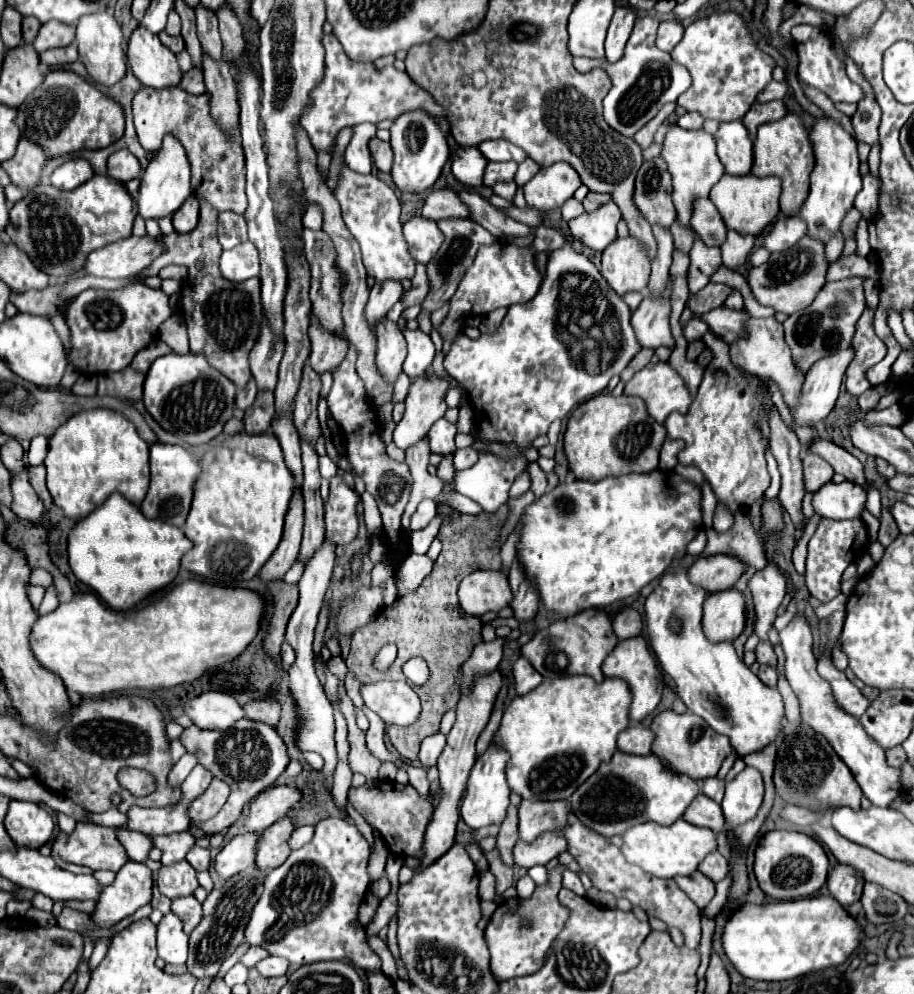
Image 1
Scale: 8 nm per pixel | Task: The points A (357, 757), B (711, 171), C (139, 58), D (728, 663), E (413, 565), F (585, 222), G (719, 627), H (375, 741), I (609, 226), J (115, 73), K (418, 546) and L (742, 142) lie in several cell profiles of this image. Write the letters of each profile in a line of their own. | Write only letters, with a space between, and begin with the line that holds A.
A
B
C
D
E
F I
G
H
J
K
L

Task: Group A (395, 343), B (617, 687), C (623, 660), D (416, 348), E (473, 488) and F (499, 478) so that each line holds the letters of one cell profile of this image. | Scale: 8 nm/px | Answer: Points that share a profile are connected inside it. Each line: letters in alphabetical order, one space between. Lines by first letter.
A
B
C
D
E F

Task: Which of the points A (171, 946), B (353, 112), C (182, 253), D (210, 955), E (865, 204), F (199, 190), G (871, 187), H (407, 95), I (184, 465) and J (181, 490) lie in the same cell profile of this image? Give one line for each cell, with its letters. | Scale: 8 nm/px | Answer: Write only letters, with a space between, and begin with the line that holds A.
A
B H
C
D
E G
F
I J

